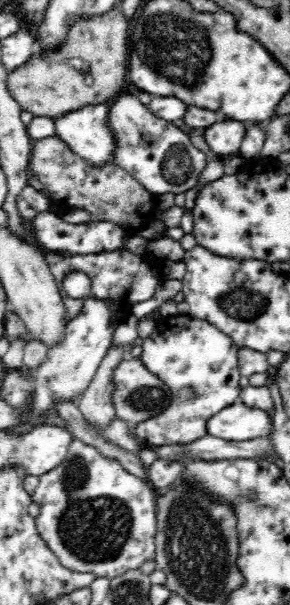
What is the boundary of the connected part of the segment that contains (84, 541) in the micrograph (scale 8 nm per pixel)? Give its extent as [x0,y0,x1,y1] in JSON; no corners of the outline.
[31,437,157,578]

